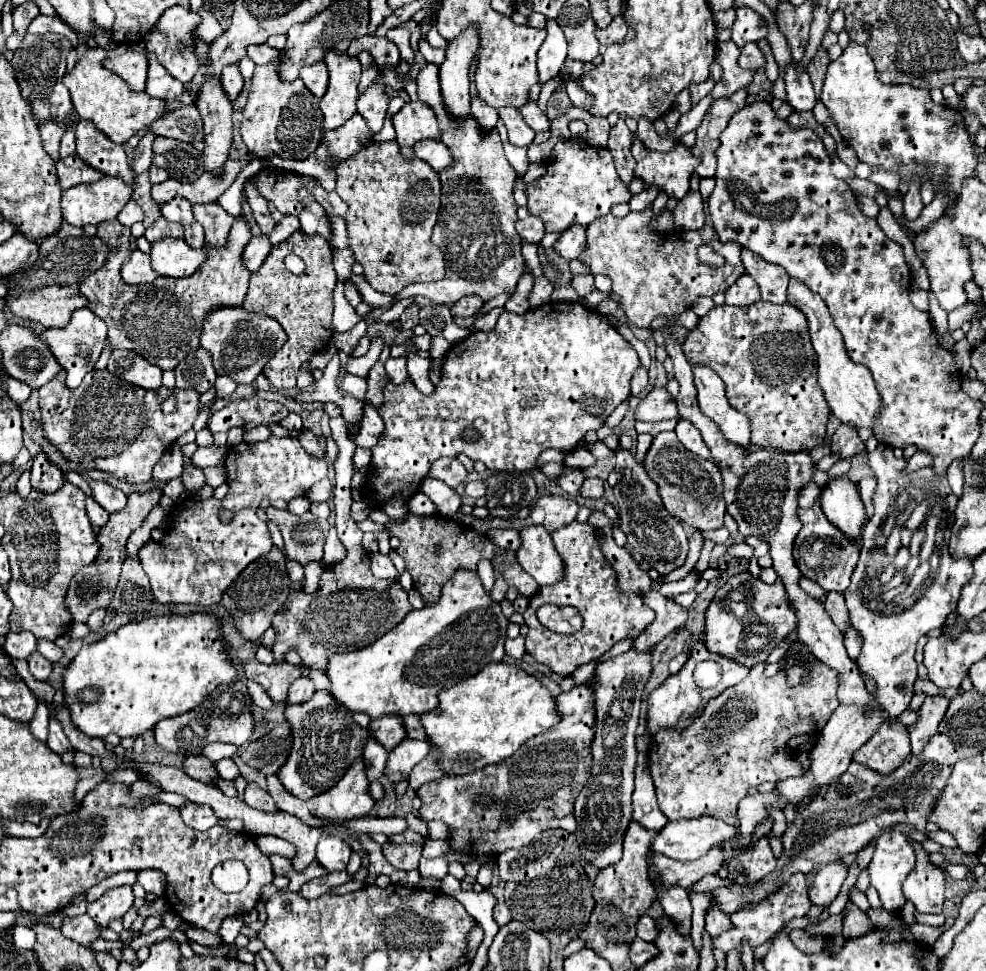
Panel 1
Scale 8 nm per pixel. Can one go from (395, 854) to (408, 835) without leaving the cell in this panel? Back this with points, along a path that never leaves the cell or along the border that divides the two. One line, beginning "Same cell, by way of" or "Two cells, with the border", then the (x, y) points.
Two cells, with the border (389, 840), (391, 843), (394, 844), (412, 842), (423, 844)

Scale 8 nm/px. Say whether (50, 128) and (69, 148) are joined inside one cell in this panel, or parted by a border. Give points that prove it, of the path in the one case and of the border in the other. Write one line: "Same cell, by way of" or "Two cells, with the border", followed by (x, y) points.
Two cells, with the border (60, 159), (60, 142), (63, 138), (63, 135), (65, 134), (66, 128)

